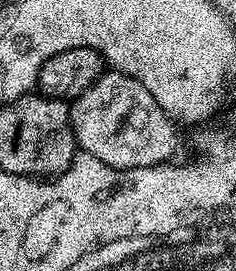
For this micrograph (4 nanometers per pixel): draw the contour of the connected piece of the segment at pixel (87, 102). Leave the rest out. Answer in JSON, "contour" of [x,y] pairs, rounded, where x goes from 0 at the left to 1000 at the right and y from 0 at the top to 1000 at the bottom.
{"contour":[[[496,262],[436,269],[424,292],[407,292],[407,306],[390,306],[390,321],[373,321],[373,336],[309,362],[297,387],[297,450],[314,472],[326,546],[424,587],[479,624],[606,624],[695,609],[733,583],[720,576],[754,550],[758,465],[708,432],[703,406],[669,362],[627,351],[627,321],[610,321],[602,303]]]}

